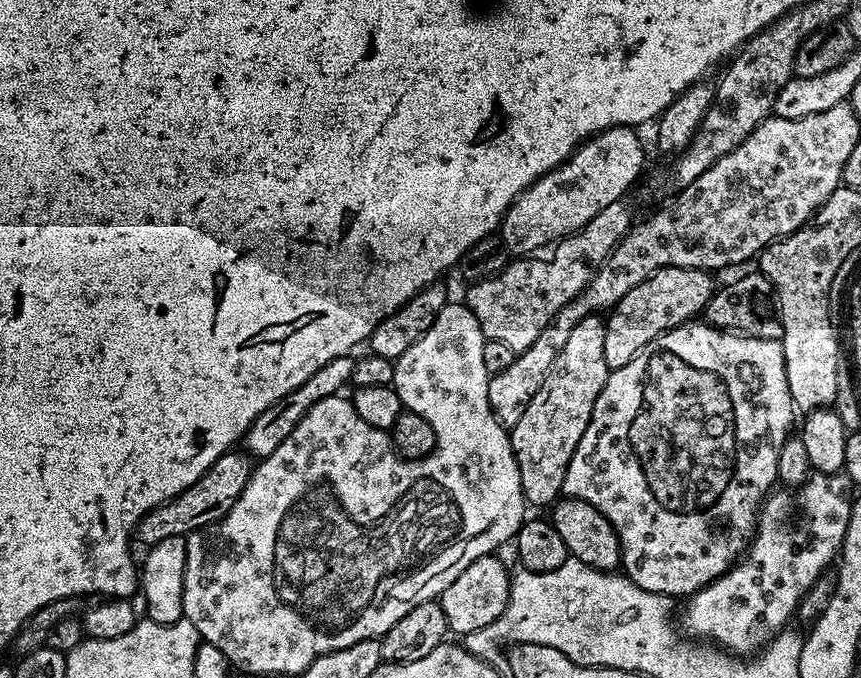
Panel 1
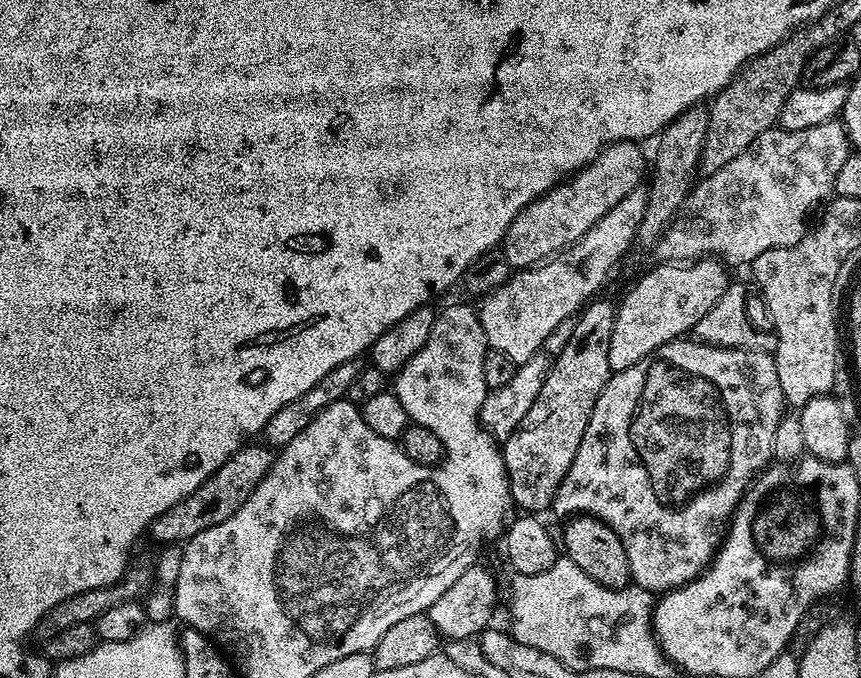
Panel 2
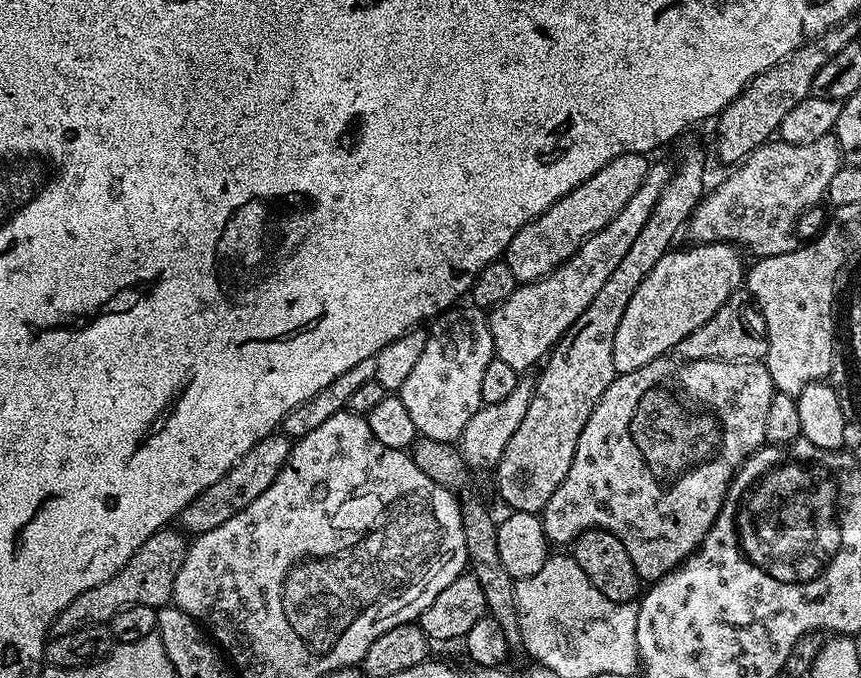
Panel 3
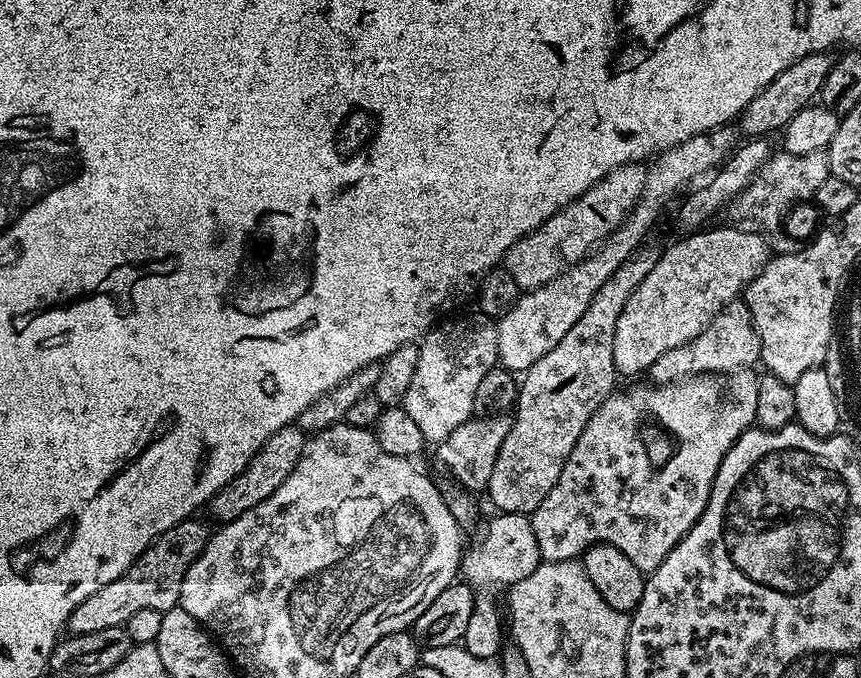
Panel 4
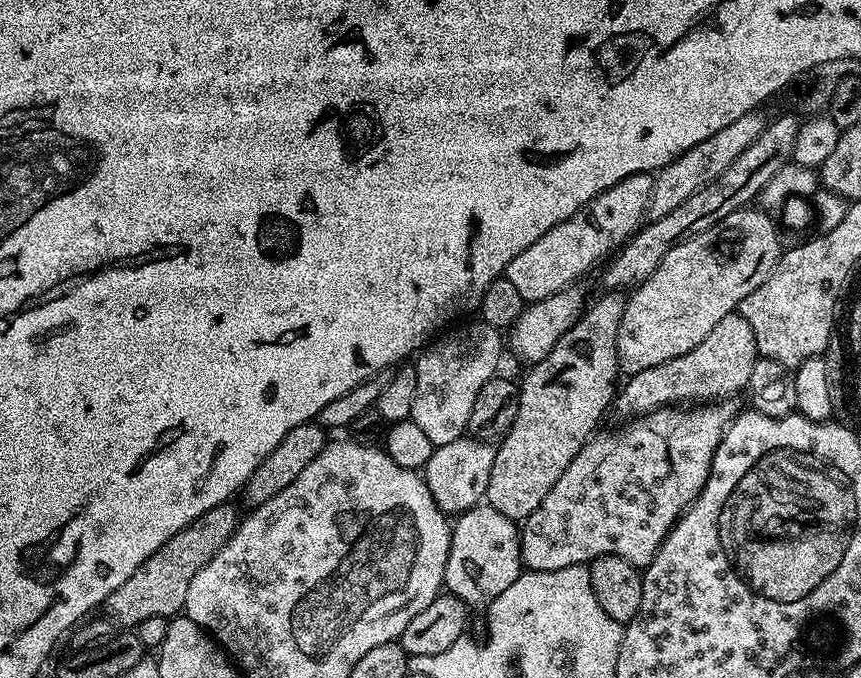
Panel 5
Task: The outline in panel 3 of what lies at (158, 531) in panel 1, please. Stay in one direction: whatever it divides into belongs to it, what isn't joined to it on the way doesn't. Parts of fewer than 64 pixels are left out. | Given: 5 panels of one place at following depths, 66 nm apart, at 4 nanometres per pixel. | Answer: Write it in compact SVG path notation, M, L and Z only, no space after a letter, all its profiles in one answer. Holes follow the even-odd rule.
M273 434L259 440L229 472L214 482L214 486L202 490L194 502L185 506L178 517L179 527L185 533L198 537L203 532L222 526L222 522L234 518L234 514L246 510L246 506L250 506L250 502L259 498L270 487L270 482L278 478L282 466L286 466L288 456L292 453L292 445L293 441L283 434Z

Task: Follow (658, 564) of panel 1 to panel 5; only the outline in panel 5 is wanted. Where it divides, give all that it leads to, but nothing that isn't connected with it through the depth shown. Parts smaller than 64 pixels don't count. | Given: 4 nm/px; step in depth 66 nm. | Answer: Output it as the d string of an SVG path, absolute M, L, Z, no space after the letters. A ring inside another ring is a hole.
M708 402L703 406L685 408L669 406L629 419L629 424L622 425L613 436L607 436L603 430L589 436L587 442L582 446L582 450L578 450L578 454L574 454L574 462L570 462L570 466L566 466L566 470L562 470L562 478L558 478L558 482L554 482L550 494L546 494L546 498L542 498L538 510L534 510L527 520L523 521L520 528L520 559L523 567L529 572L545 572L546 570L562 570L566 566L587 565L599 556L617 556L630 562L635 568L641 570L647 568L648 563L660 549L660 545L664 543L664 539L668 537L668 531L675 526L680 515L688 511L689 506L696 501L702 486L706 486L714 454L722 442L724 431L728 429L737 412L738 408L735 408L732 402Z

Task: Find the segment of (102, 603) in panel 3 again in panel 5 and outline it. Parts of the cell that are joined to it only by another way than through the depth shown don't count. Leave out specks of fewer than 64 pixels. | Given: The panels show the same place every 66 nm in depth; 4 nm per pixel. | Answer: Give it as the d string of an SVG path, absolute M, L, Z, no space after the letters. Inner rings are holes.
M229 502L211 508L206 514L202 514L202 518L194 518L190 526L178 530L178 534L174 534L170 542L162 542L162 546L154 550L154 554L150 554L150 558L146 558L146 562L142 562L142 566L138 566L138 570L134 570L134 574L130 574L130 578L126 578L122 586L118 586L118 590L114 590L114 594L105 598L102 608L103 611L108 611L105 612L107 619L121 629L132 630L146 618L159 616L171 618L181 615L184 611L186 593L190 591L190 582L194 579L194 574L198 574L198 570L202 570L202 566L206 566L206 562L210 562L210 558L214 558L218 550L222 550L224 543L232 537L234 530L241 522L241 513L236 513L234 505L235 503Z

